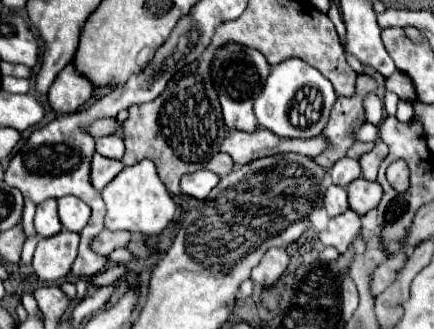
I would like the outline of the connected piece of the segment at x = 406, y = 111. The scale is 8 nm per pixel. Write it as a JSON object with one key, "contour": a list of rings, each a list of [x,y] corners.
{"contour":[[[400,101],[398,103],[396,118],[400,122],[410,121],[413,118],[414,101]]]}

